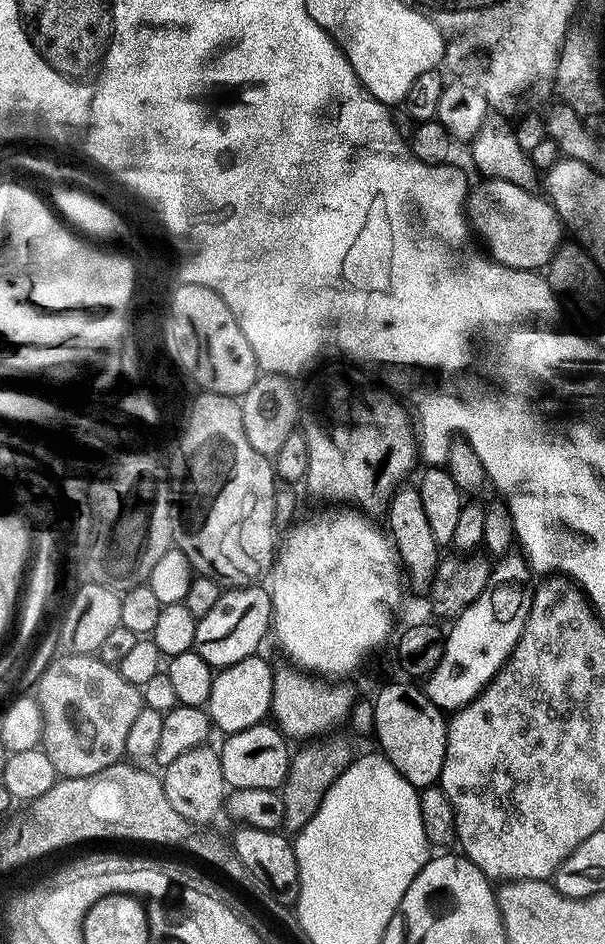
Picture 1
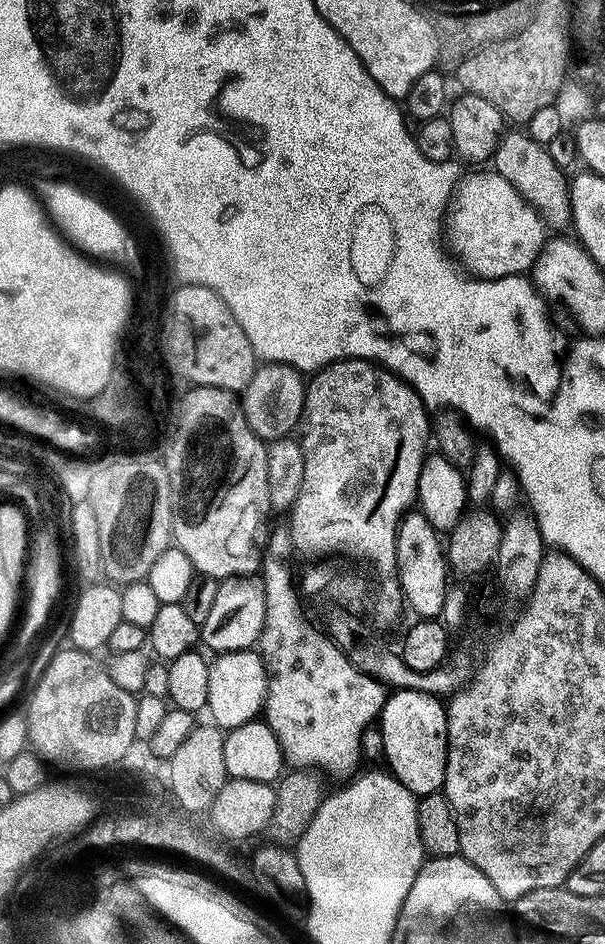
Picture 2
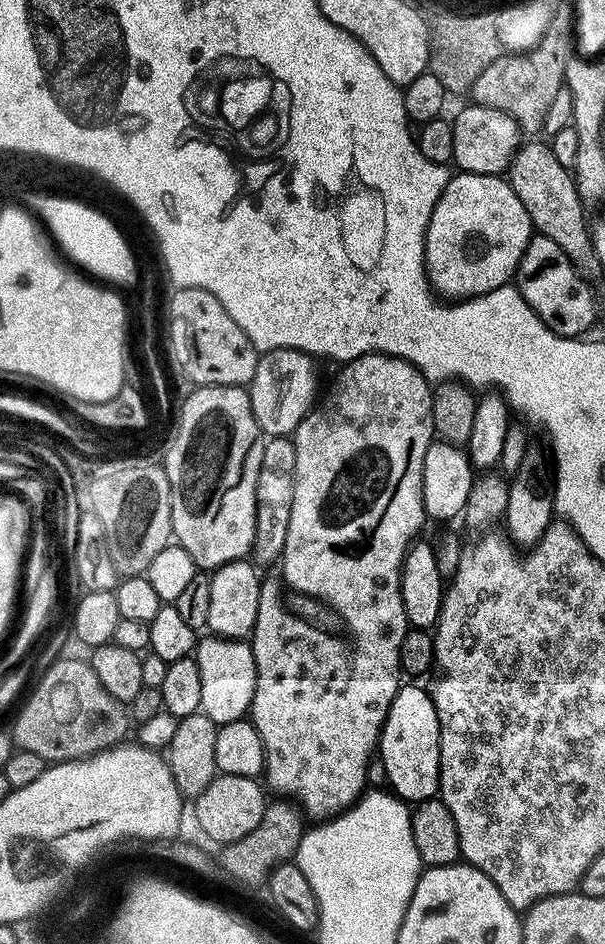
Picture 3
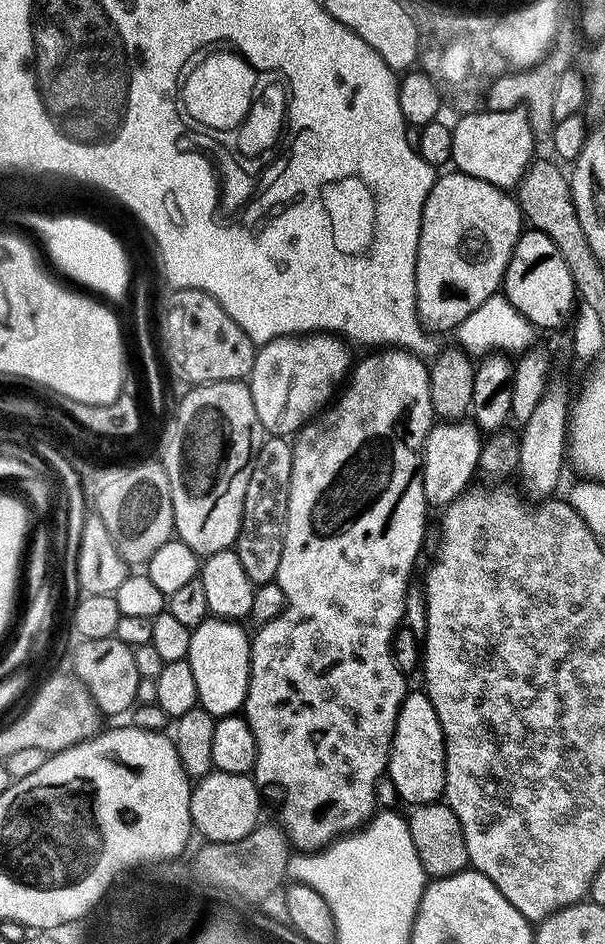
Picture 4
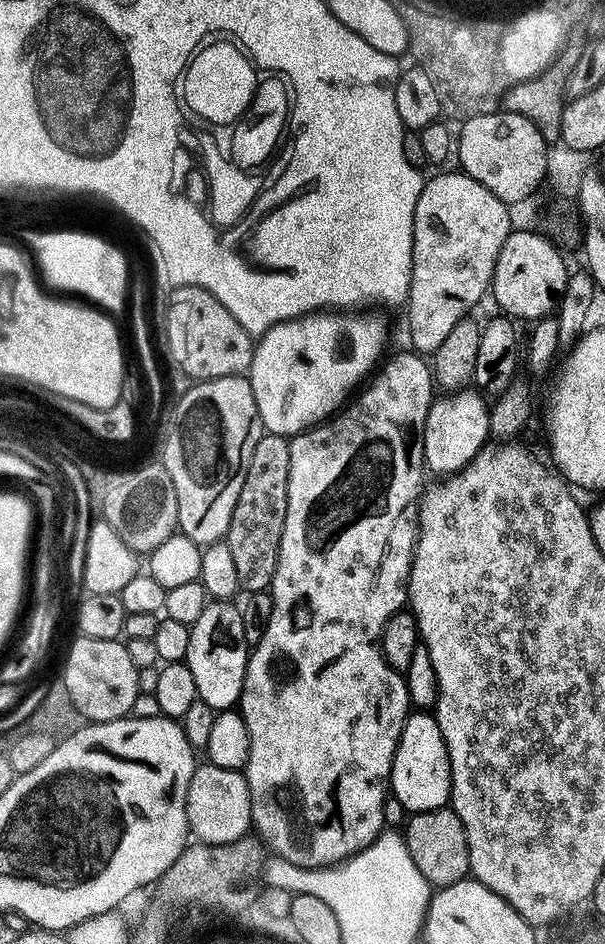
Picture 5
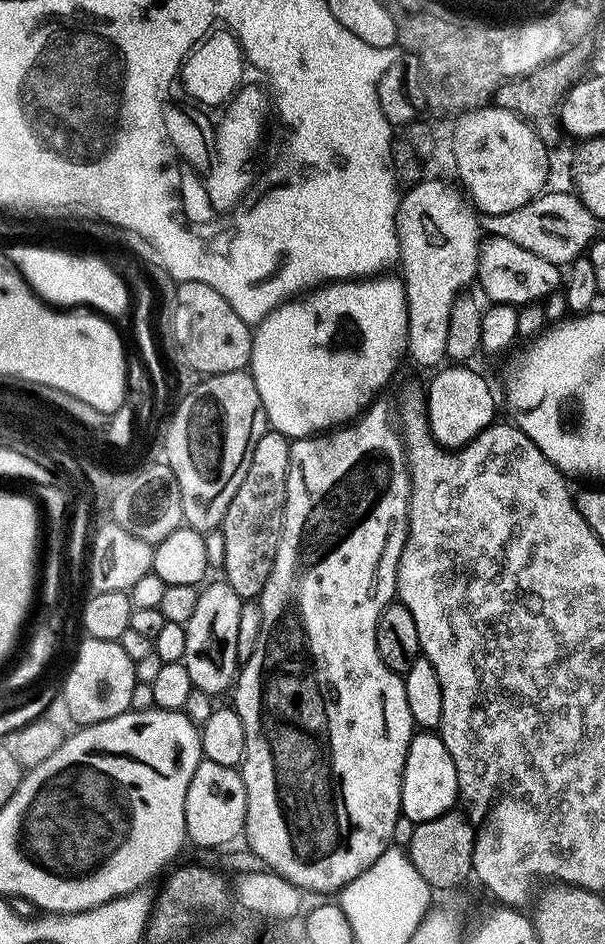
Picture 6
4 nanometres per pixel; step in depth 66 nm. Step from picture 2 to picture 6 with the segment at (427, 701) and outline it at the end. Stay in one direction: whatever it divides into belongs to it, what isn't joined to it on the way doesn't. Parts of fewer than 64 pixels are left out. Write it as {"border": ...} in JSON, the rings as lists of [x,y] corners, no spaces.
{"border":[[[417,731],[412,737],[410,748],[406,750],[406,766],[402,770],[402,798],[400,799],[402,815],[412,819],[415,825],[430,822],[430,818],[438,818],[442,814],[453,811],[459,799],[458,770],[454,766],[454,758],[450,758],[450,750],[446,750],[442,738],[435,731]]]}

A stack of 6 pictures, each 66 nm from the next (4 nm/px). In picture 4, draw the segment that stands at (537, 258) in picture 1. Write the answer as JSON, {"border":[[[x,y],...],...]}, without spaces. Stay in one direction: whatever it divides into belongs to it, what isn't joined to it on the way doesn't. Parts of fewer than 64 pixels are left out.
{"border":[[[448,171],[437,175],[426,198],[426,206],[422,206],[422,226],[418,234],[416,312],[420,315],[420,323],[432,334],[459,328],[463,320],[470,318],[470,314],[482,306],[482,302],[501,291],[510,254],[514,252],[526,224],[515,195],[490,182],[482,182],[482,178],[474,178],[465,172]]]}

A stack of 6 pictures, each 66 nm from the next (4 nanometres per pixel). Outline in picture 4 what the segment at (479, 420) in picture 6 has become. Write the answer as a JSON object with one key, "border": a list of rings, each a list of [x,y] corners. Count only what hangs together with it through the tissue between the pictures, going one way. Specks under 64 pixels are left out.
{"border":[[[467,419],[445,420],[433,423],[432,428],[424,439],[424,496],[429,505],[443,506],[454,502],[473,483],[472,475],[477,475],[480,467],[480,450],[482,447],[482,433],[475,423]]]}

